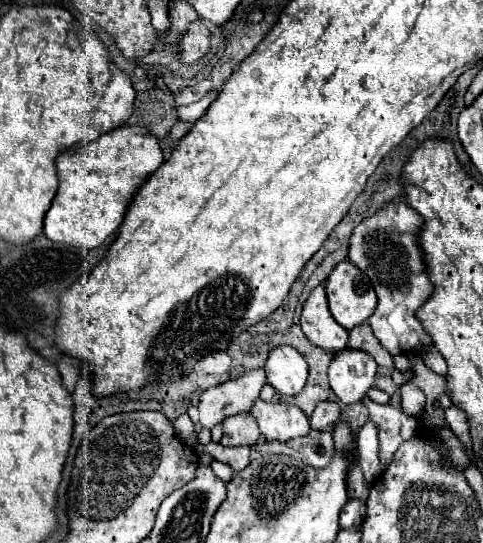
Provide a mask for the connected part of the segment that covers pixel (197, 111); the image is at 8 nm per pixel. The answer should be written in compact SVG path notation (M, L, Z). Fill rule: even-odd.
M209 92L205 98L201 98L199 102L193 102L189 106L183 106L179 108L179 120L181 122L189 122L193 124L197 118L201 118L205 114L205 110L209 108L209 104L217 98L217 92Z

